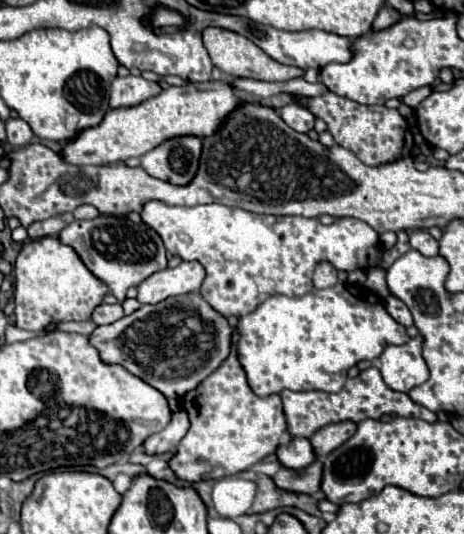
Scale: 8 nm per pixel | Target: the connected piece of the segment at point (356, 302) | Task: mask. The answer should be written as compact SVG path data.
M337 283L329 289L313 289L311 293L291 299L285 295L273 295L263 301L253 313L241 317L239 321L239 361L247 373L247 381L255 395L265 397L281 393L283 389L291 391L327 391L337 393L343 387L343 377L347 371L363 359L377 359L387 345L405 345L409 335L403 325L399 325L377 301L377 295L365 287L355 287L349 283Z

